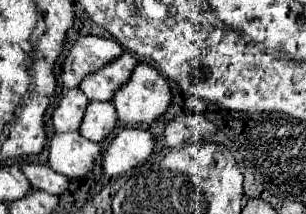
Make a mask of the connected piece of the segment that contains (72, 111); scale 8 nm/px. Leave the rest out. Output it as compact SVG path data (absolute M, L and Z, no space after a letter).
M63 88L53 108L51 122L57 132L71 132L79 128L79 118L83 118L83 108L87 106L87 98L77 88Z

